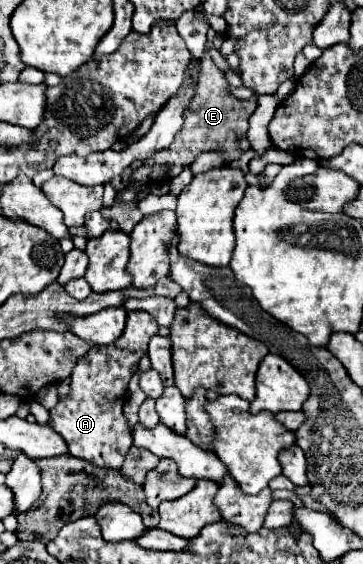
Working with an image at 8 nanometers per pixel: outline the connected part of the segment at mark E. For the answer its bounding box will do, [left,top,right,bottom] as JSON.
[167,52,257,164]

